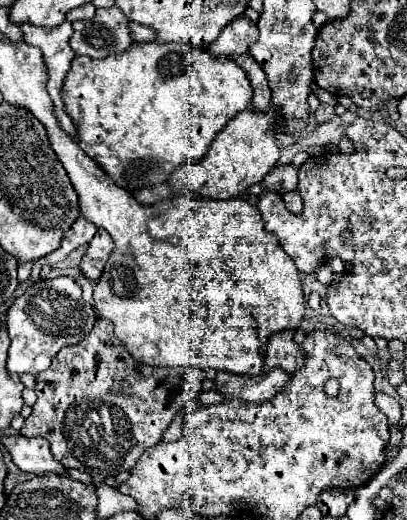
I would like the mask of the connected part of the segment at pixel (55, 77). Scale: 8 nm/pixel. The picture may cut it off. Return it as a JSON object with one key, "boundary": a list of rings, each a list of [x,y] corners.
{"boundary":[[[30,22],[20,26],[24,32],[24,42],[30,46],[38,46],[44,54],[44,62],[48,66],[48,92],[50,98],[54,100],[54,114],[62,126],[62,130],[66,134],[70,134],[72,138],[76,138],[76,128],[72,124],[72,120],[66,116],[64,106],[62,106],[62,98],[60,98],[60,86],[66,78],[66,74],[70,72],[70,62],[76,56],[70,50],[70,34],[72,34],[72,24],[70,22],[62,22],[56,28],[38,28],[38,26],[30,26]]]}

